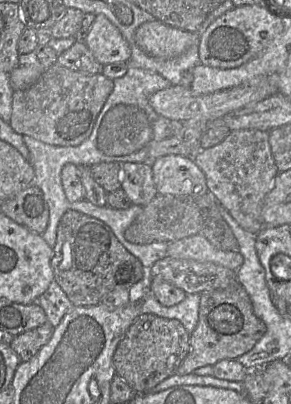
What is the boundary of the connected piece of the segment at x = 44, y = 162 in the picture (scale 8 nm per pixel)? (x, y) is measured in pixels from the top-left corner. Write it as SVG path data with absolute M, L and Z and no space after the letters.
M130 66L125 75L113 81L113 90L96 119L92 133L81 144L55 146L23 135L29 150L28 161L34 169L33 185L43 192L49 207L49 222L42 237L52 249L56 243L59 221L70 204L61 181L61 171L65 164L91 167L101 162L147 162L150 147L173 135L172 121L160 116L150 104L150 97L154 93L172 86L167 79L154 71Z

